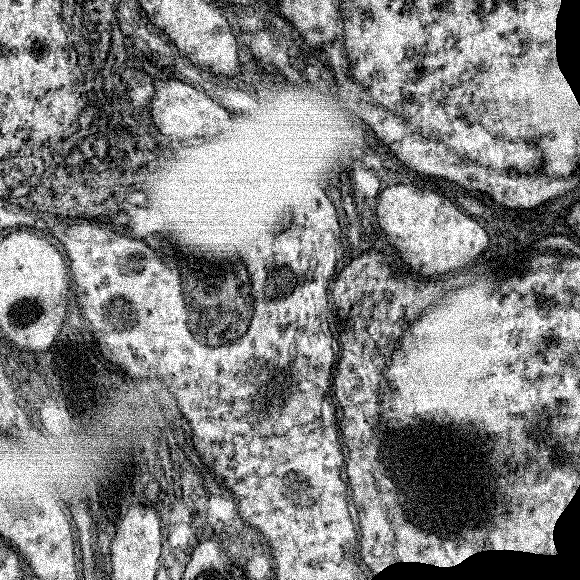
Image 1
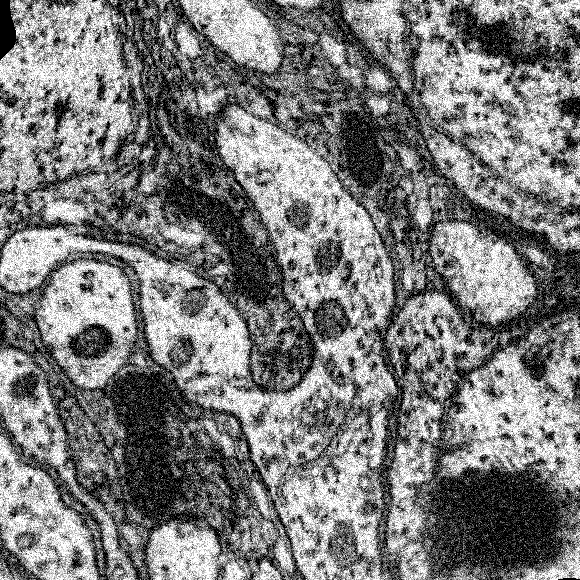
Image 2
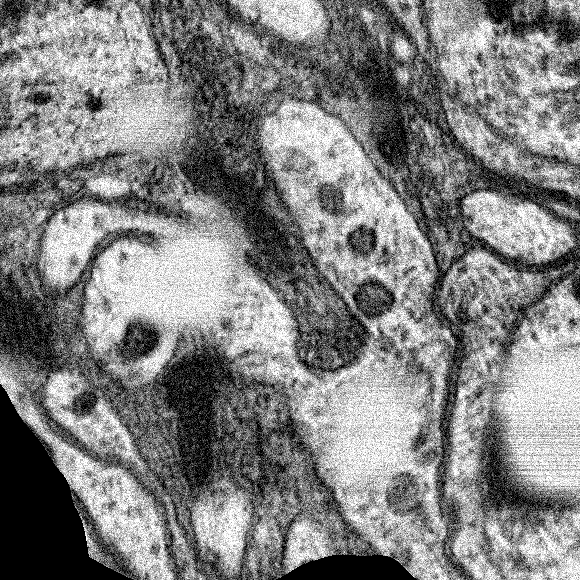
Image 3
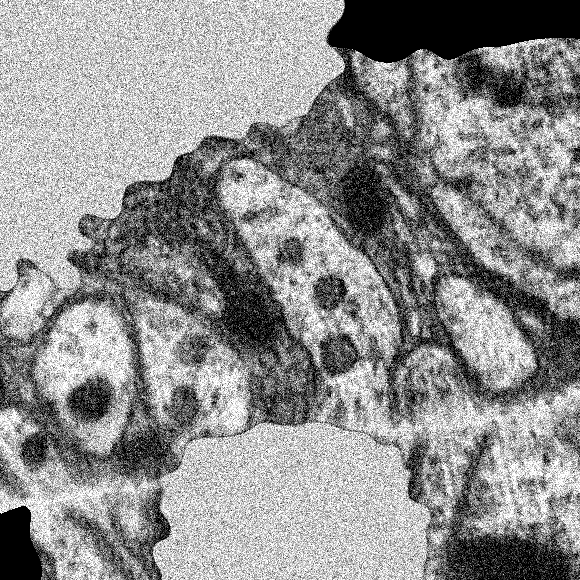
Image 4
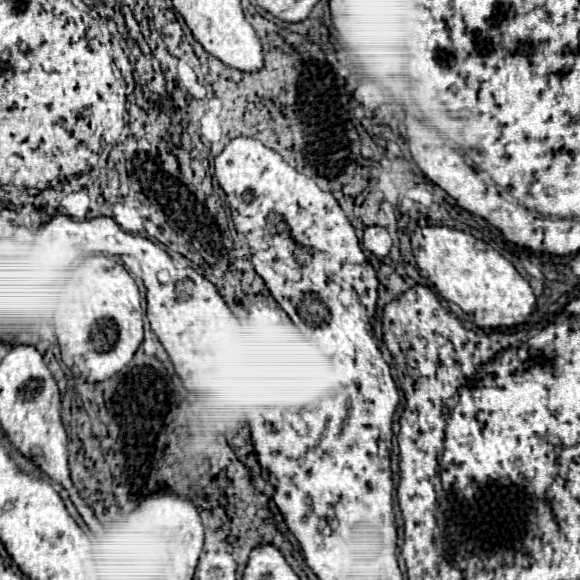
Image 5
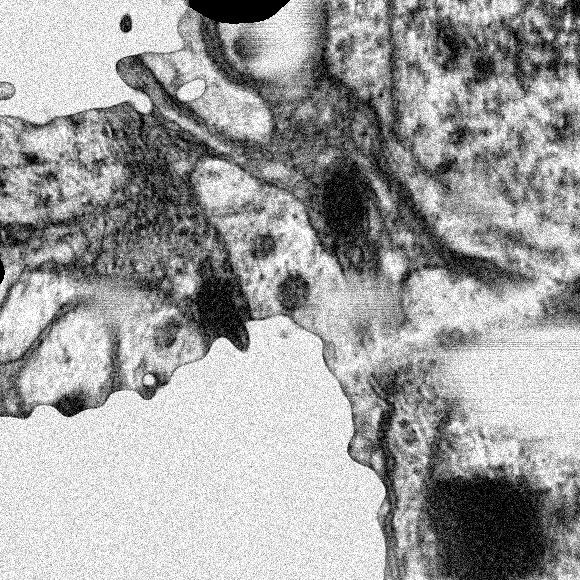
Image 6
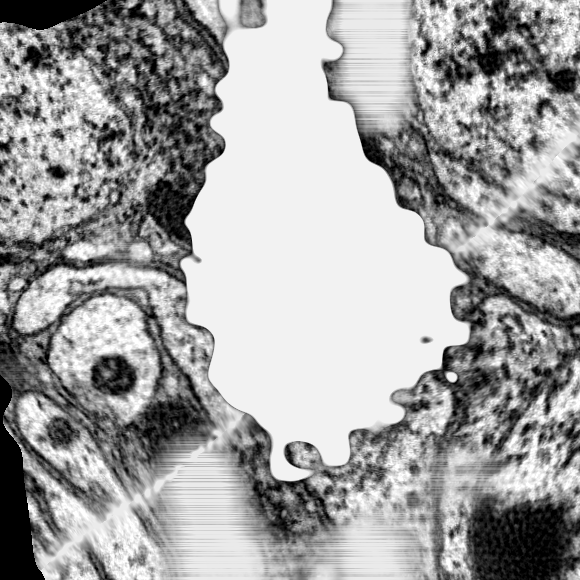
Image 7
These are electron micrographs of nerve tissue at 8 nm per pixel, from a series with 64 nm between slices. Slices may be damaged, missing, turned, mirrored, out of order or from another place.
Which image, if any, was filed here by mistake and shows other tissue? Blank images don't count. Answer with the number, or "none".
none

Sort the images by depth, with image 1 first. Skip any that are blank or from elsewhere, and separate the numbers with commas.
1, 6, 4, 2, 3, 7, 5

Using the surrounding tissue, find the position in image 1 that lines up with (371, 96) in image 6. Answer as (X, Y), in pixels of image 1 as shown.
(323, 42)

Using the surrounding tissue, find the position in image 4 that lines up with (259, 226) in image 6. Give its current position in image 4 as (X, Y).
(281, 230)

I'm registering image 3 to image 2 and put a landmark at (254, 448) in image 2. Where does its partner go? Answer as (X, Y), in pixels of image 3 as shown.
(295, 419)

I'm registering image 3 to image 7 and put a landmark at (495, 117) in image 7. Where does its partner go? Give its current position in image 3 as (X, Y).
(501, 65)

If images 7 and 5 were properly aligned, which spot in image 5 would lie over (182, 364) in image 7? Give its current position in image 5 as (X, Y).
(156, 335)

